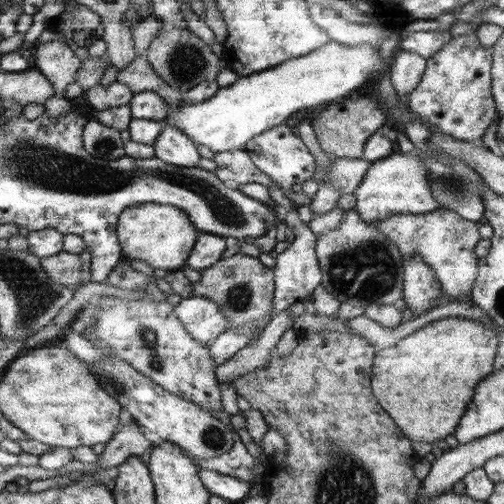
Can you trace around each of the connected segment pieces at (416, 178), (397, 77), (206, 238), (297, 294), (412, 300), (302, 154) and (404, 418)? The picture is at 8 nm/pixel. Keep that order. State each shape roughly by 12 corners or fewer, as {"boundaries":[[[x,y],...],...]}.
{"boundaries":[[[398,150],[373,162],[356,212],[376,222],[439,202],[427,164]],[[395,52],[388,69],[398,94],[412,92],[427,60]],[[212,233],[197,236],[187,266],[197,271],[221,259],[229,241]],[[293,208],[294,241],[276,258],[269,316],[312,296],[323,272],[316,237]],[[413,254],[403,261],[403,301],[418,316],[437,304],[434,271]],[[285,123],[244,149],[278,187],[313,178],[309,148]],[[454,317],[376,349],[374,398],[411,443],[454,435],[499,332]]]}

